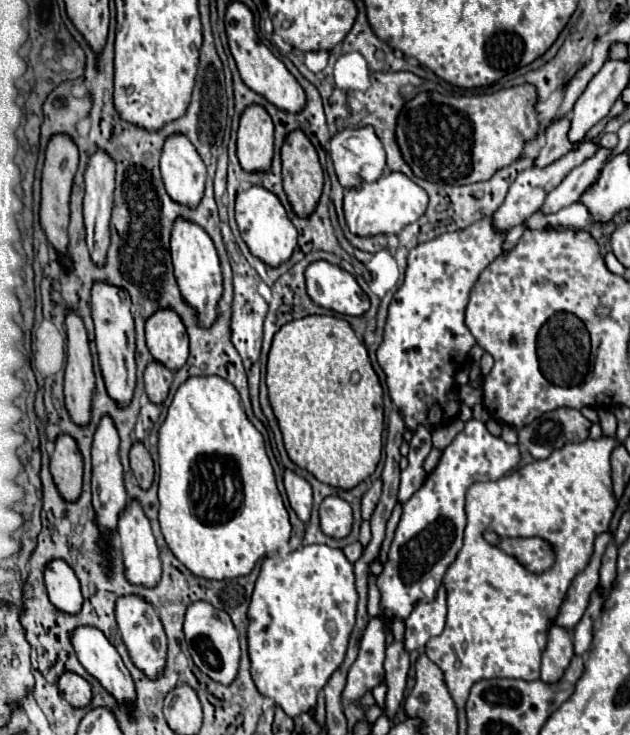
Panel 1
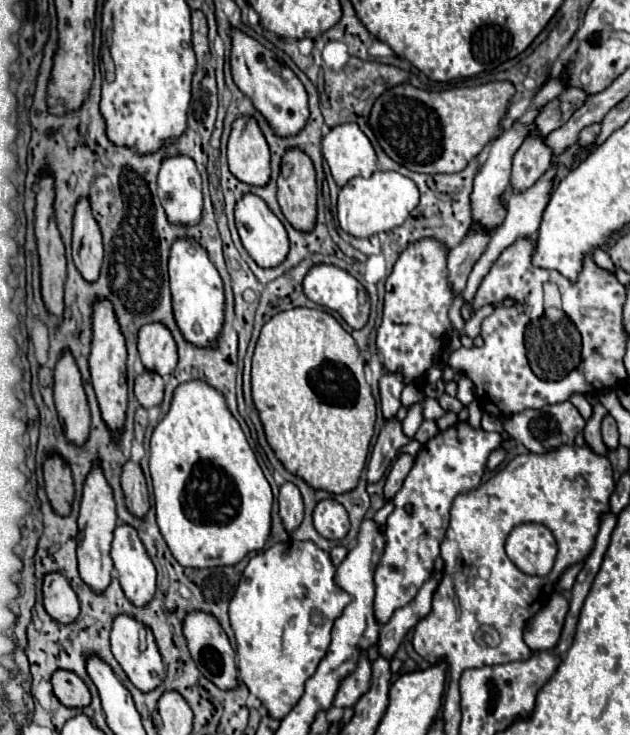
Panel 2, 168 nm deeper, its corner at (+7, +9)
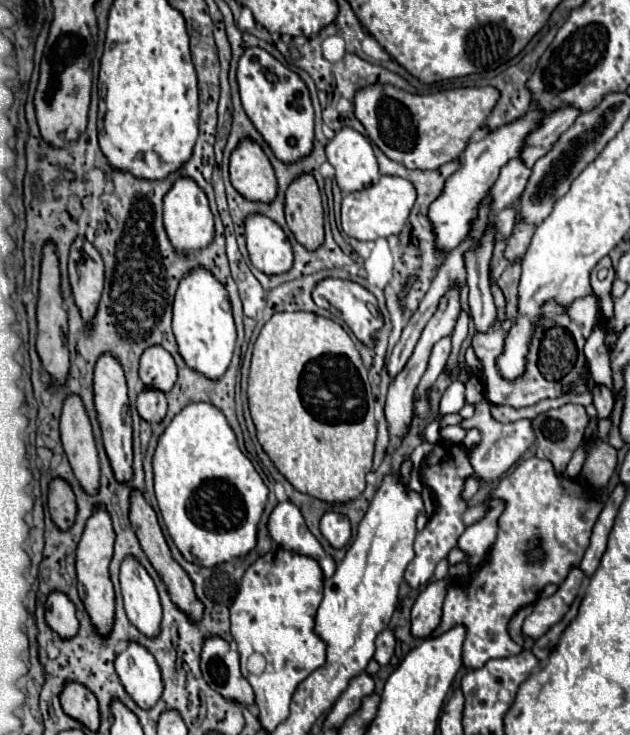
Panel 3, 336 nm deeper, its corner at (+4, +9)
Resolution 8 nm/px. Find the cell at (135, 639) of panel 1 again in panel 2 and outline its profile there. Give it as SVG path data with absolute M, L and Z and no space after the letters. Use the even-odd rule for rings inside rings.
M121 614L115 618L113 630L111 630L111 652L113 652L115 660L121 664L127 678L133 682L133 686L139 688L141 692L151 692L153 688L157 688L163 682L165 668L163 668L155 638L147 626L133 620L131 616Z

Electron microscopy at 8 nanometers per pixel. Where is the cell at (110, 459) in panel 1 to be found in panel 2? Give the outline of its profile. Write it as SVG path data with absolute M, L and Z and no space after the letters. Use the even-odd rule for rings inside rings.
M95 464L95 468L87 476L87 482L85 482L85 488L83 488L81 512L79 512L79 534L77 534L79 576L93 592L103 592L111 584L113 560L111 560L109 550L111 550L115 526L117 526L117 514L115 514L113 492L111 492L101 468Z

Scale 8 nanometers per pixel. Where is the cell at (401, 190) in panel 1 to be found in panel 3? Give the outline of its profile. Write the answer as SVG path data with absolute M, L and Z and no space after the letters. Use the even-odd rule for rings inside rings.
M380 176L378 184L364 190L350 192L342 198L342 230L356 240L376 240L398 234L406 224L408 214L416 202L416 188L410 180L398 176Z

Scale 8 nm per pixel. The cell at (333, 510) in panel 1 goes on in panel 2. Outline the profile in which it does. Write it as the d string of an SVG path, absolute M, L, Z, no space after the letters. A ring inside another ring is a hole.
M321 500L313 512L313 524L327 540L341 540L349 530L349 516L335 500Z

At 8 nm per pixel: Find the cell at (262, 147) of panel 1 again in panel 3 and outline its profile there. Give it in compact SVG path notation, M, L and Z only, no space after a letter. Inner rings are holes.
M244 138L230 156L230 180L248 200L272 202L278 192L274 168L268 156L262 146L250 138Z

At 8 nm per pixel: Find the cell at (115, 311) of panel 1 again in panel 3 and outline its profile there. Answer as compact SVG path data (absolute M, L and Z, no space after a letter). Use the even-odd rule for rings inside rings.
M102 354L94 368L94 404L102 428L102 440L114 474L120 482L132 478L132 418L128 408L128 386L122 364L112 354Z

